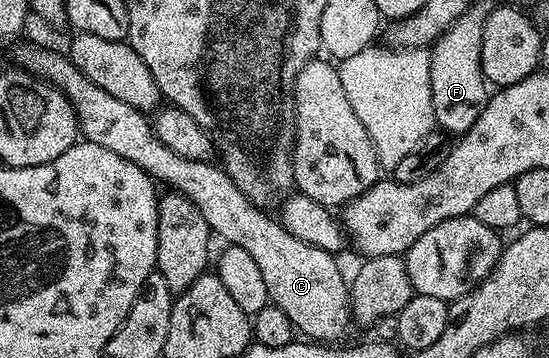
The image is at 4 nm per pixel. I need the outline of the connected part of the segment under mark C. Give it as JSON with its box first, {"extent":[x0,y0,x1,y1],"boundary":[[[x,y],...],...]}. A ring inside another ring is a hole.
{"extent":[18,48,353,342],"boundary":[[[28,48],[21,54],[18,64],[25,72],[47,80],[64,93],[76,111],[76,122],[85,141],[106,146],[114,150],[114,154],[122,154],[122,158],[137,164],[153,180],[161,185],[168,184],[164,186],[190,198],[215,235],[217,232],[224,242],[247,250],[258,265],[262,282],[266,282],[269,301],[284,311],[293,329],[304,335],[301,337],[312,342],[343,341],[340,339],[347,334],[348,324],[353,323],[352,307],[348,305],[350,284],[340,273],[333,253],[302,242],[302,238],[294,238],[279,219],[271,220],[265,209],[250,202],[250,198],[238,190],[230,174],[219,163],[184,158],[164,146],[154,134],[151,119],[145,113],[114,98],[114,94],[106,94],[102,86],[94,86],[94,82],[90,82],[90,78],[86,78],[63,51]]]}

